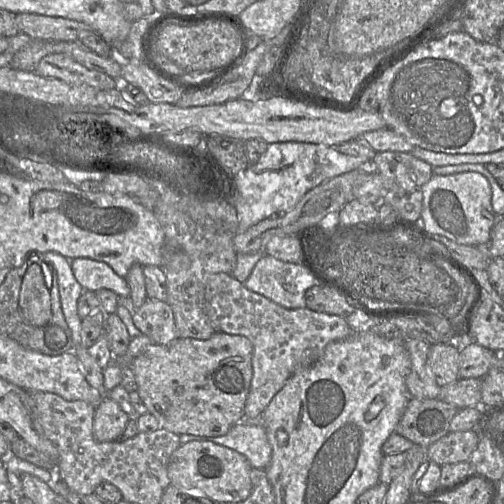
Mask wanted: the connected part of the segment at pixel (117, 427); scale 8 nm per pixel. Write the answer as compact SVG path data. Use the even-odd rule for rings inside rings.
M105 395L95 409L93 437L96 442L112 442L124 432L130 417L119 404Z

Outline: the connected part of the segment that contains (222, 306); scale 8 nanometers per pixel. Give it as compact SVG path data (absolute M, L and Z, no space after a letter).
M231 274L212 275L205 287L206 314L215 332L247 337L253 345L253 376L245 403L245 419L259 420L272 398L283 388L287 380L298 370L312 365L324 352L326 346L334 341L346 339L354 332L343 316L316 312L308 307L287 309L272 302L261 294L248 290L244 284Z

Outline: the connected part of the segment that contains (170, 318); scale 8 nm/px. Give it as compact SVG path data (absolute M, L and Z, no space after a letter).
M147 298L139 308L133 310L132 320L141 334L148 336L153 343L168 345L178 338L174 315L170 305L166 301Z

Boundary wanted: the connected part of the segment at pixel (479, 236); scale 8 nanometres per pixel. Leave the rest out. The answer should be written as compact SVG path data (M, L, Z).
M464 172L446 176L433 175L423 186L422 192L422 213L418 225L427 235L444 236L458 244L467 246L477 246L489 239L498 215L492 208L490 184L483 175L477 172Z

